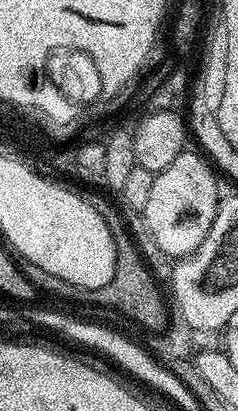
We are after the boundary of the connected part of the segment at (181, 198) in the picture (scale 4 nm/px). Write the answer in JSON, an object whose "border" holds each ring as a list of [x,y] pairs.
{"border":[[[183,151],[180,155],[176,155],[176,159],[172,159],[172,163],[168,163],[168,167],[164,167],[164,171],[154,175],[152,192],[145,212],[152,238],[156,239],[160,251],[166,253],[171,259],[186,257],[188,254],[194,253],[196,247],[200,247],[204,235],[208,235],[208,224],[190,225],[198,213],[198,201],[214,203],[220,197],[217,189],[219,178],[209,160],[201,152],[190,152]]]}

